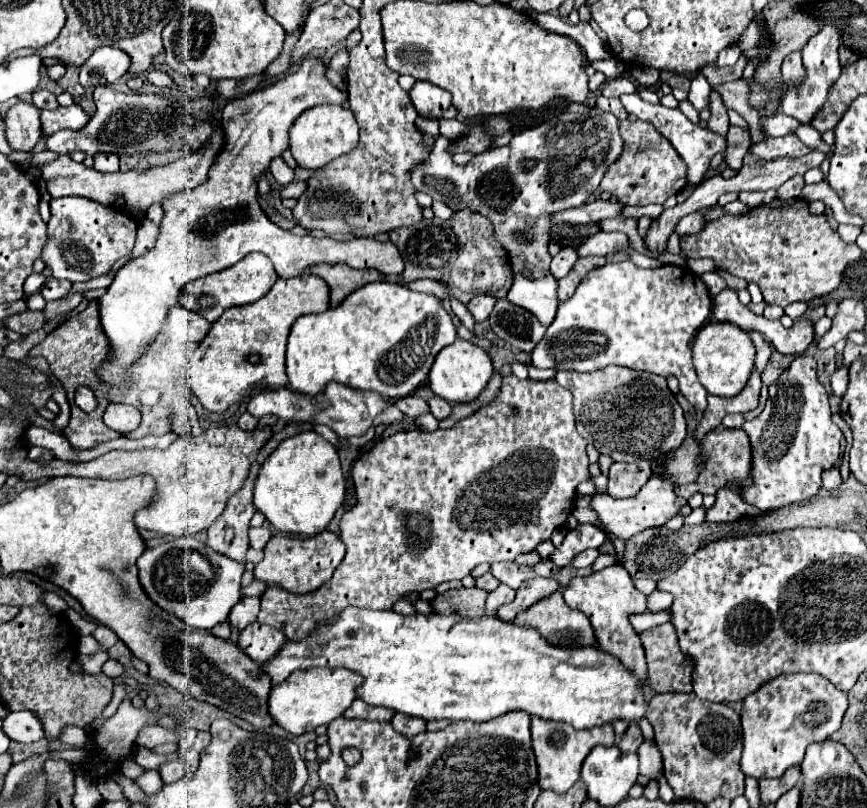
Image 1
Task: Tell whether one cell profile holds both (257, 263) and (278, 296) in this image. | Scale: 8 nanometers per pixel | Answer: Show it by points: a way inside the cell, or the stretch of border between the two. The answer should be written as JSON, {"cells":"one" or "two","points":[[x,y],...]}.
{"cells":"two","points":[[211,323],[219,320],[220,316],[230,308],[252,304],[252,302],[263,298],[279,279]]}

